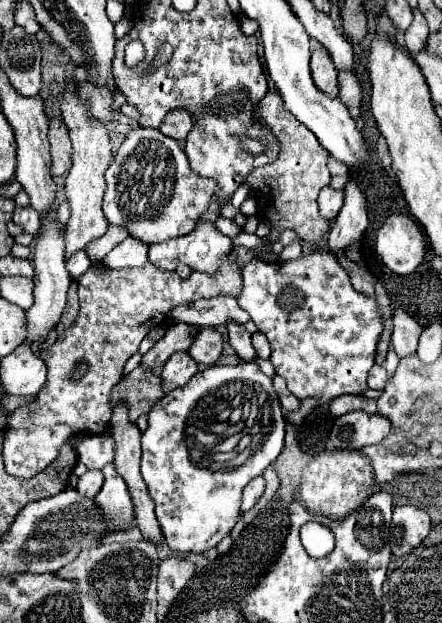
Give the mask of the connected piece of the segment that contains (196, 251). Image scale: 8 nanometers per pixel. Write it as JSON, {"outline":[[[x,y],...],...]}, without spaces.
{"outline":[[[199,219],[197,221],[197,227],[189,233],[189,235],[183,235],[183,237],[177,237],[177,239],[169,239],[165,243],[155,243],[149,247],[149,261],[165,271],[173,271],[179,263],[185,263],[189,265],[191,269],[195,271],[203,271],[203,273],[215,273],[219,269],[219,263],[221,259],[233,249],[233,243],[231,243],[231,237],[223,235],[215,223],[211,221],[205,221],[205,219]]]}

